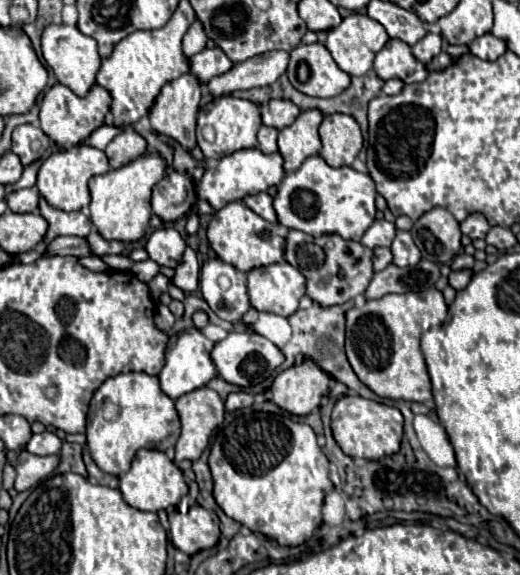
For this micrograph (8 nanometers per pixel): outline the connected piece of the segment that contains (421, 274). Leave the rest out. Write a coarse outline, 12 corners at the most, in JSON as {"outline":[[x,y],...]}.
{"outline":[[422,259],[414,267],[390,263],[374,273],[366,299],[434,287],[436,263]]}

